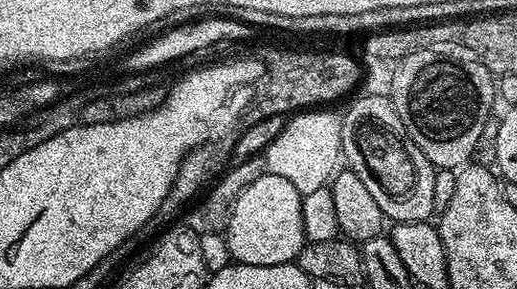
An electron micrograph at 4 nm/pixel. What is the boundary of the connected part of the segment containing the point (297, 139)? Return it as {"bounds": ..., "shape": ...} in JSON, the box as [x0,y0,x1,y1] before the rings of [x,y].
{"bounds":[263,108,343,196],"shape":[[[313,108],[308,112],[297,112],[273,138],[273,143],[263,151],[265,169],[283,180],[291,180],[302,196],[326,189],[343,155],[339,145],[339,118],[329,108]]]}

